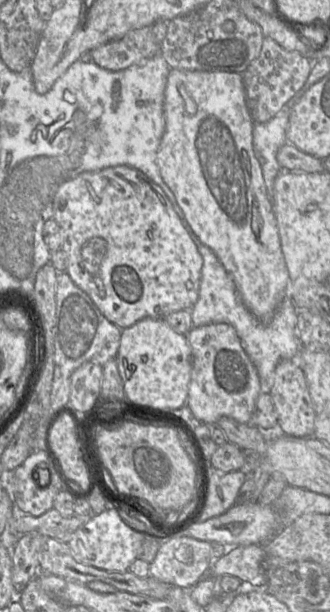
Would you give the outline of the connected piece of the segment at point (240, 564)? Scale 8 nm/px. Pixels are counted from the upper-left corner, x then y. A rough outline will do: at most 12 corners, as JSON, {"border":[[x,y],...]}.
{"border":[[240,545],[214,561],[205,576],[232,575],[267,584],[262,545]]}

